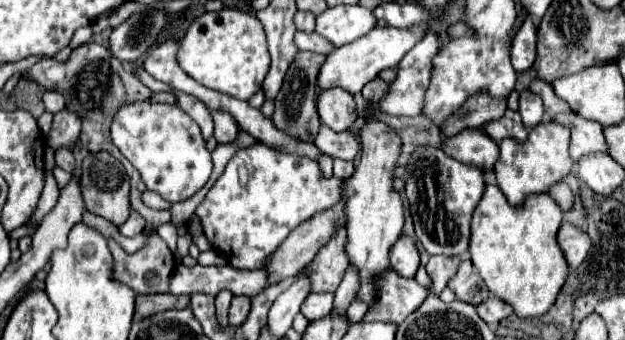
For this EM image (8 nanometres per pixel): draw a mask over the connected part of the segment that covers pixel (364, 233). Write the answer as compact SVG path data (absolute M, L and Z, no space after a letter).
M366 119L366 123L360 129L360 147L362 147L360 165L356 167L354 175L346 179L344 193L342 193L342 199L346 201L344 213L348 217L346 253L350 263L360 269L360 277L362 277L362 287L356 297L372 305L372 301L376 299L374 277L390 267L388 263L390 247L400 237L402 225L404 225L402 199L392 185L396 161L402 153L402 139L386 123L376 119L372 121Z

